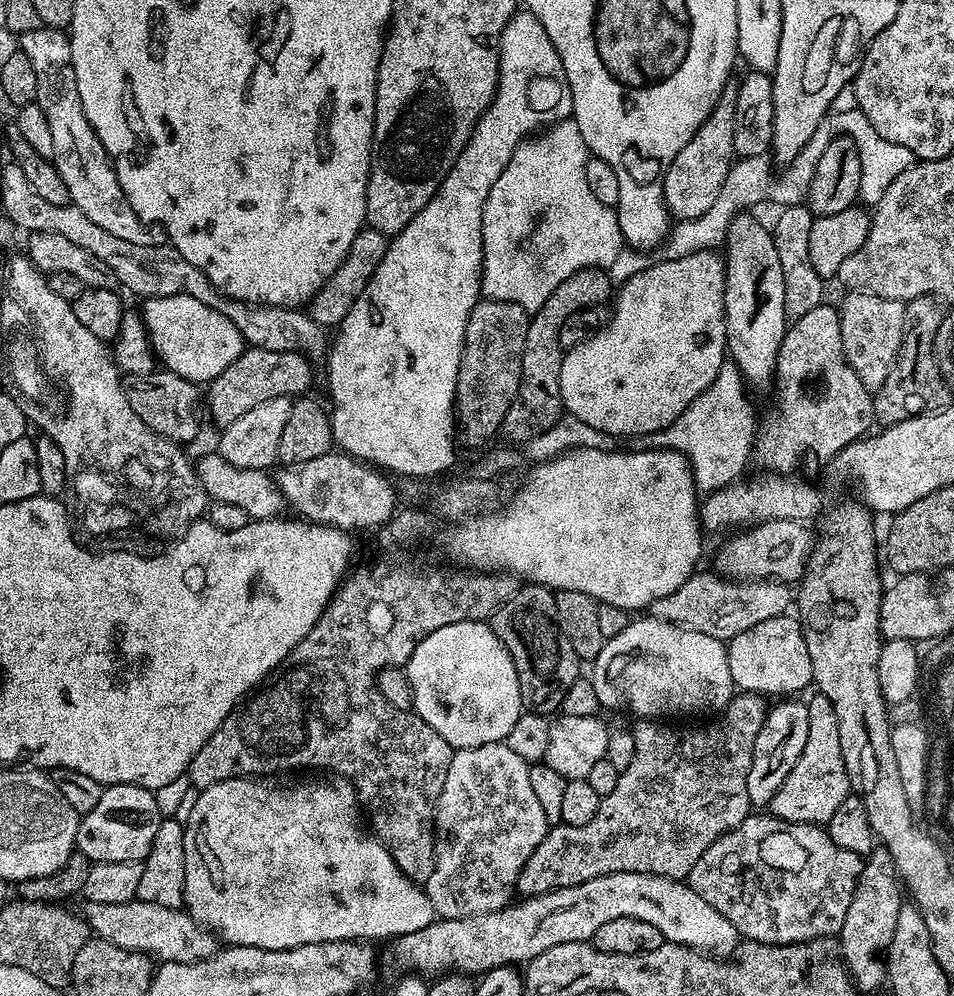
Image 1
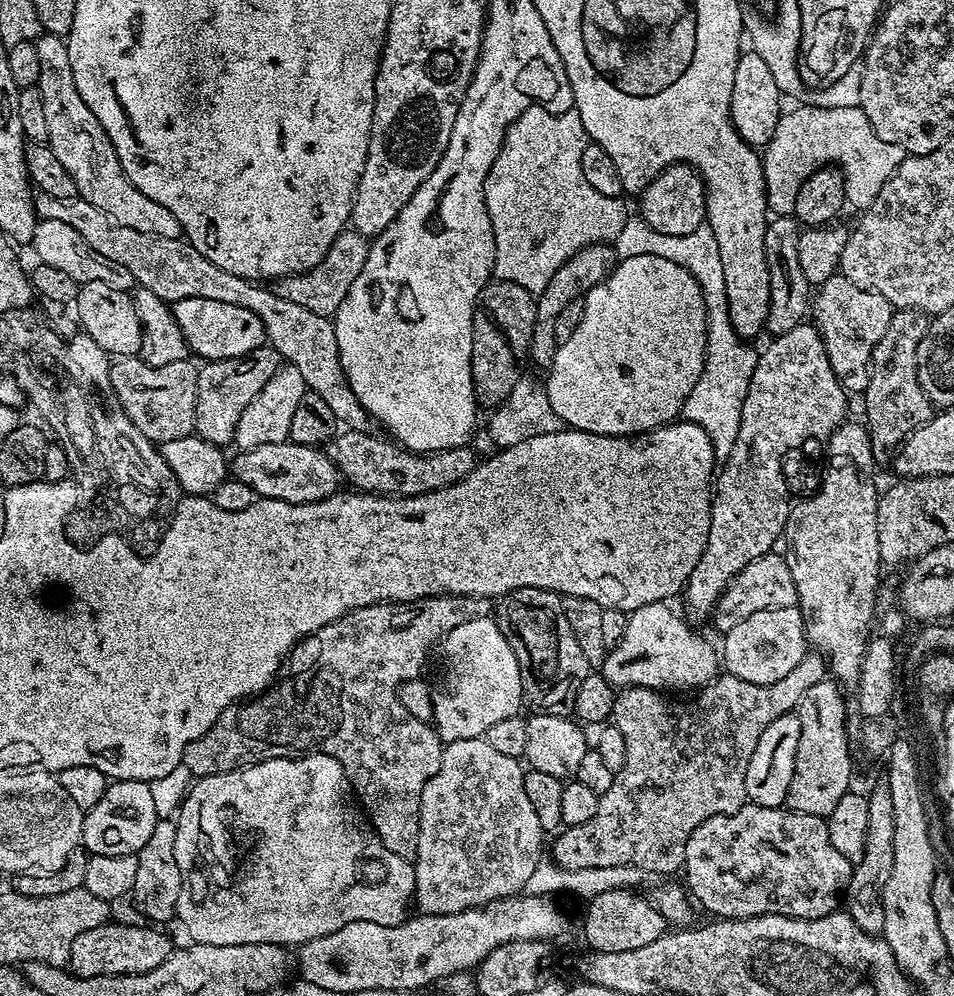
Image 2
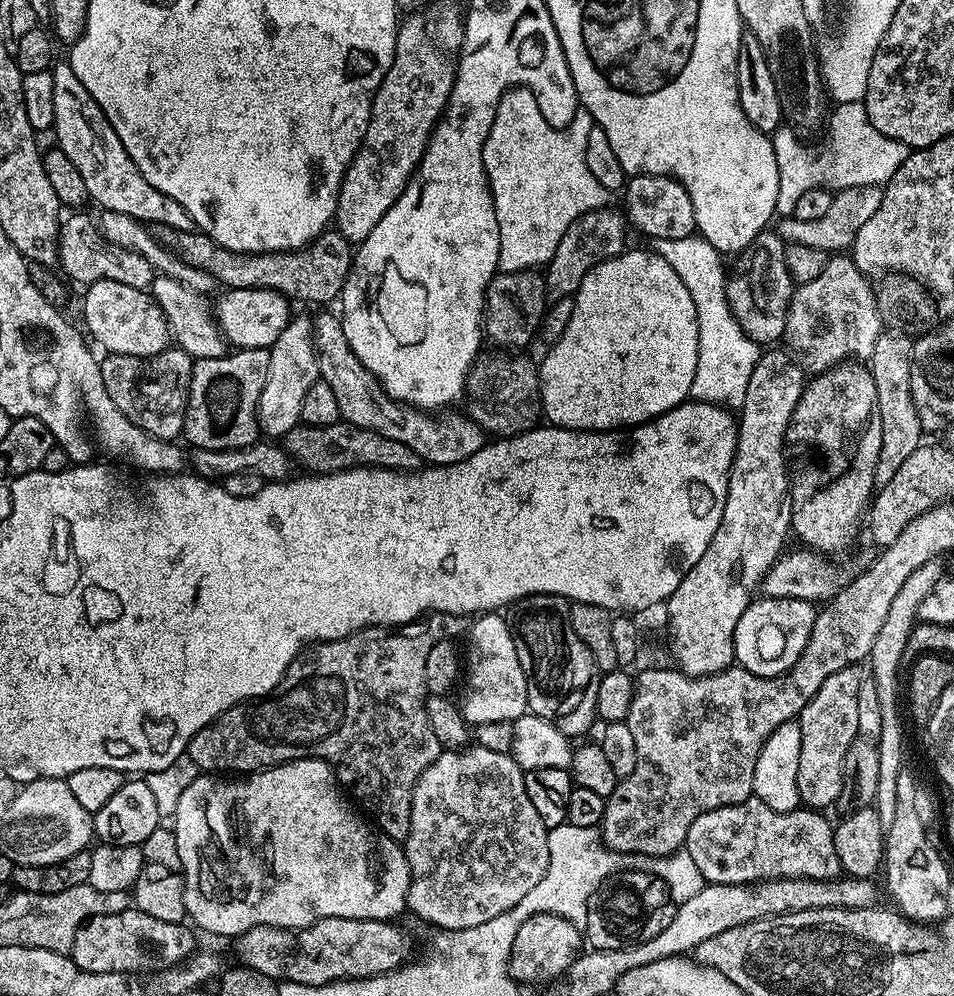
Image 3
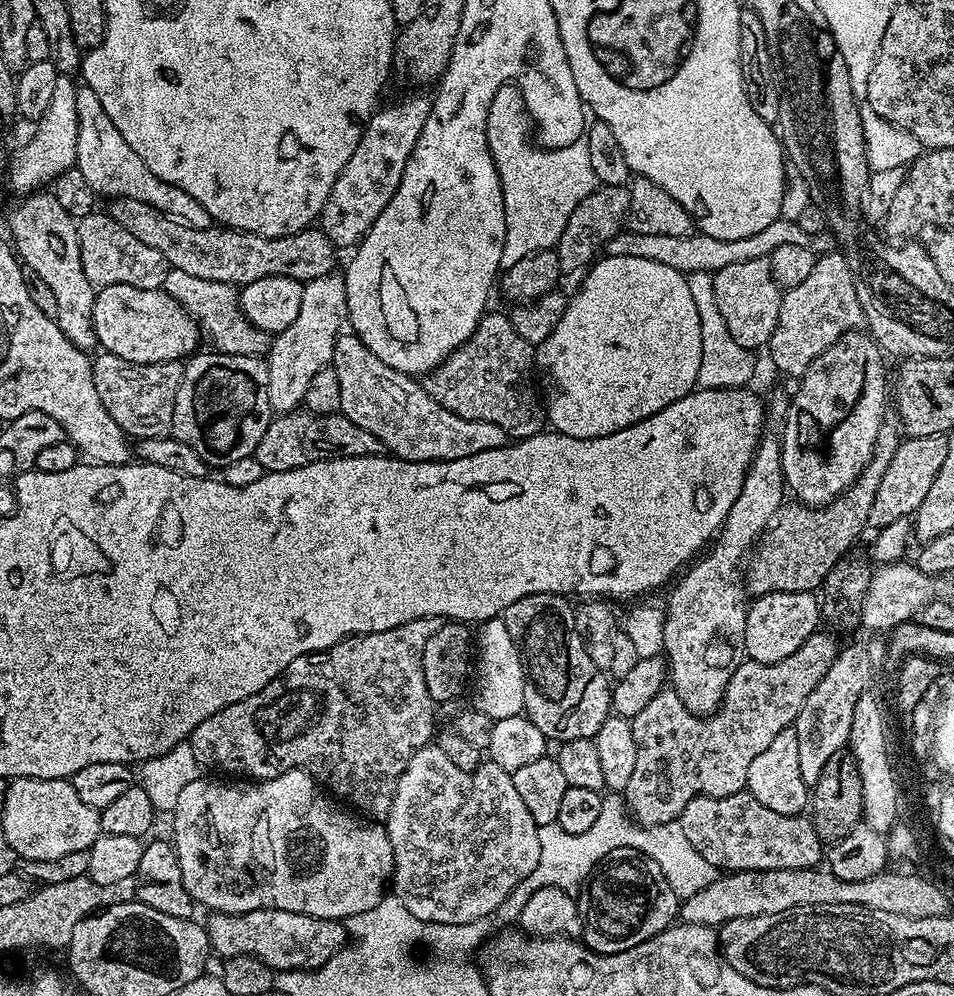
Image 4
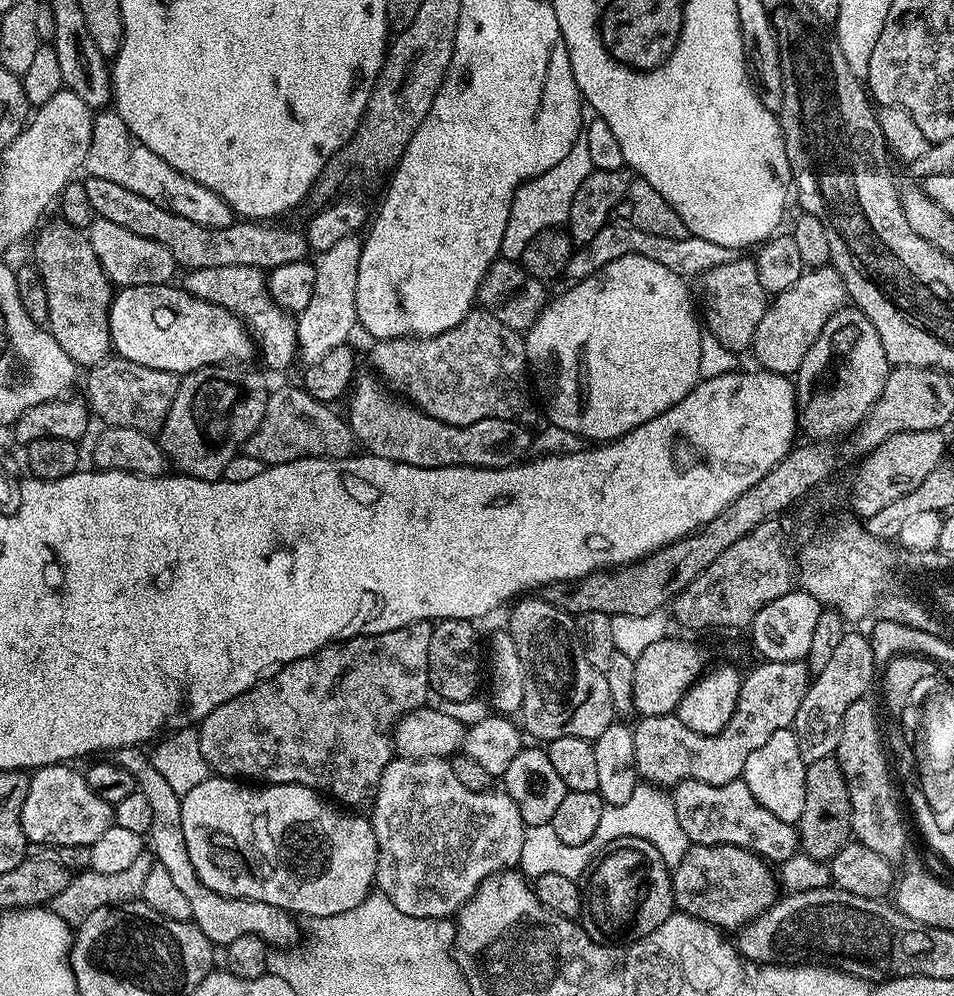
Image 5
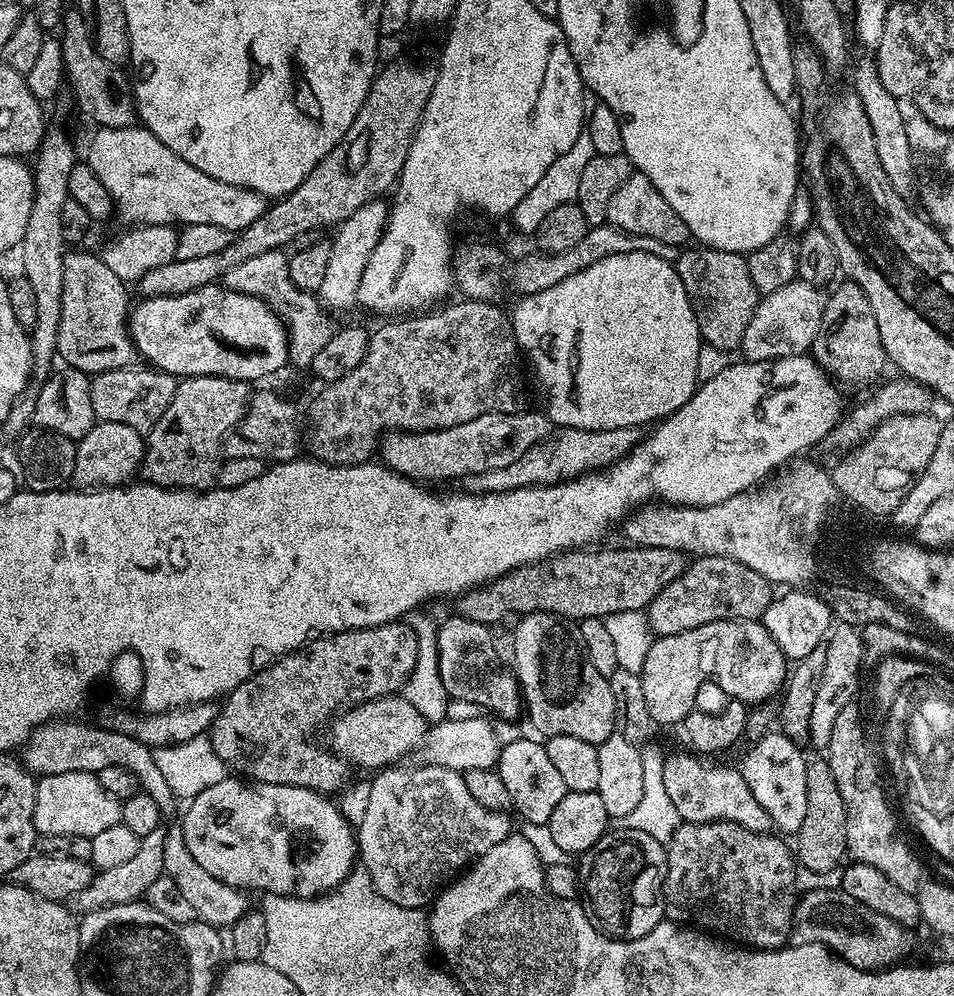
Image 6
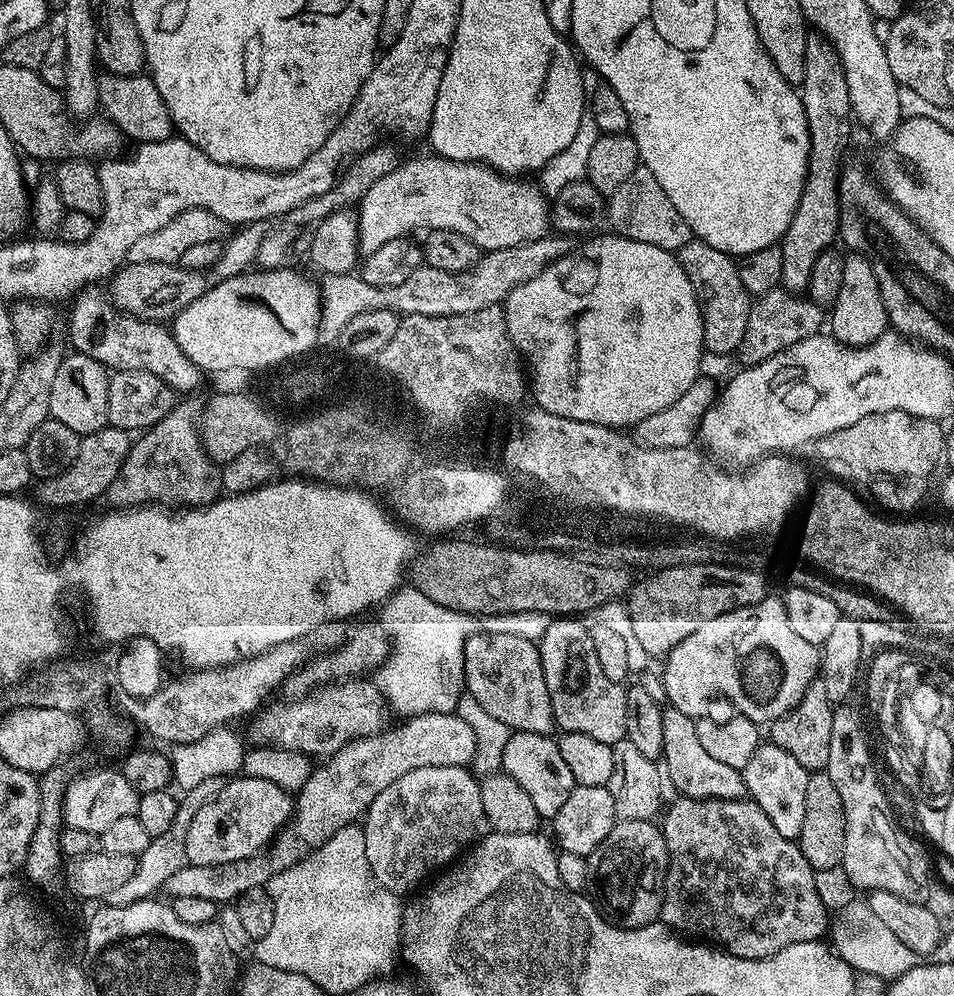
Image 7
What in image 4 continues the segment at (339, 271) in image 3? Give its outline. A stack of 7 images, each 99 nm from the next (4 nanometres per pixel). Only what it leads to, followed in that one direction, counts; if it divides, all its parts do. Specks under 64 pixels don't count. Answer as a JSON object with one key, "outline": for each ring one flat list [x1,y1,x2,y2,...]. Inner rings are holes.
{"outline":[[117,196,109,204,112,205,107,205,106,211,114,218,114,222,118,222,118,226,123,226,125,230,130,230,130,234,134,234,134,238,141,242,146,242,146,246,162,250,162,258,168,260,169,268,194,274,194,278,206,278,213,285,243,286,267,276,285,276,307,282,327,276,335,269,332,267,336,264,338,249,316,226,285,236,263,236,223,226,186,226,173,216,162,214,162,210,146,202,138,202,138,198]]}

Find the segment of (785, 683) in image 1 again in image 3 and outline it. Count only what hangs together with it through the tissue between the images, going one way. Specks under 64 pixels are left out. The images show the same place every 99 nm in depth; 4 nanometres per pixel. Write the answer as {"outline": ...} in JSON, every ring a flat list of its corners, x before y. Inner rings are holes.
{"outline":[[756,598,738,618,732,634,732,655,735,663,755,676,783,676,790,671,810,638,817,609,811,600,798,598]]}

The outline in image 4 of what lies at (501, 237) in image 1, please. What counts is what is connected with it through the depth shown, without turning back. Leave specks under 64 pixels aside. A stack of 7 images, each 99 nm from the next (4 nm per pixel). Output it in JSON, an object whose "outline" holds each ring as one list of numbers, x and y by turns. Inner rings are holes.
{"outline":[[514,82,504,84,490,102,486,138,502,182,506,210,506,242,502,246,501,269,522,262,535,252,548,248,548,200,556,200,556,236,560,239,574,208,598,186,590,162,580,165,556,164,540,154,540,146,531,144,528,134,530,110,524,105,524,94]]}

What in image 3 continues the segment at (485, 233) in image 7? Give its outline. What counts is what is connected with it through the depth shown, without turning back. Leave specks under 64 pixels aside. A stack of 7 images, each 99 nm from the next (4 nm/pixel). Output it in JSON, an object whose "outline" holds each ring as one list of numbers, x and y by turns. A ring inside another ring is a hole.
{"outline":[[300,316,289,319,288,324,278,334,272,347,266,352,264,385,260,391,258,407,254,412,254,420,268,438,283,438,290,429,300,423,302,398,310,386,319,377,320,371,316,362,316,346,314,343,314,324,311,319]]}

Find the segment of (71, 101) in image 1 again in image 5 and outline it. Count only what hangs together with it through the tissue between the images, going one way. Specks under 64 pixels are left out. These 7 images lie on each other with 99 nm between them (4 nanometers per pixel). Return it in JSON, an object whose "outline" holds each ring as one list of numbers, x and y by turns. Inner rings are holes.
{"outline":[[114,110,97,111,94,117,93,137,90,139,86,163,88,176,106,178,106,182,118,182,118,186,126,186,126,190,134,190,134,194,142,194,142,198,148,198,150,202,182,218,190,218,190,222,198,222,198,226,225,228,234,222,233,210,222,197,186,178,165,160,158,158,154,150,142,146,142,142,133,138]]}

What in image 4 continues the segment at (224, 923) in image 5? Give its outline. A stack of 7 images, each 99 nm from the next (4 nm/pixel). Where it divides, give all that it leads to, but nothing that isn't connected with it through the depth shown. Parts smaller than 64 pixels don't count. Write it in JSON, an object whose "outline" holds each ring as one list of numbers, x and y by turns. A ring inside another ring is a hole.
{"outline":[[263,908,249,912,212,912,209,917,209,920,206,920,208,946,215,955,217,952,220,958,253,956,266,962,266,966,270,966,273,973,302,972,321,968,346,943,346,928,341,921,323,920,306,914,294,914,286,910]]}

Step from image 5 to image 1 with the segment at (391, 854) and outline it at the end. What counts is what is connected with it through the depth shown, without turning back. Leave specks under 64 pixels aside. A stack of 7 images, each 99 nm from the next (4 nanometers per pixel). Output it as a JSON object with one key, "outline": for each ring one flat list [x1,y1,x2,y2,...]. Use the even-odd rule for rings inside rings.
{"outline":[[505,742,453,751,442,794,438,794,436,799,434,874,430,874,423,885,437,917,461,920,487,912,500,912,513,899,522,866,526,866,530,854,534,854,538,842,542,842,550,827,546,814,542,814,542,805,530,786,528,766]]}

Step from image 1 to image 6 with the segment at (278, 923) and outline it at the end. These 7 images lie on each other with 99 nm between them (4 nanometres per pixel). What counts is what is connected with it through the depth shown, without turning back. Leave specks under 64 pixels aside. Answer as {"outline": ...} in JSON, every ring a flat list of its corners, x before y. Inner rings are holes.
{"outline":[[227,778,222,782,217,782,209,789,202,790,200,794,190,800,188,809,184,812,184,821,182,827,184,830,184,841,190,850,190,854,194,854,194,862,198,862,198,866,202,866,202,870,206,870,206,874,210,874,214,878,218,878,218,882,228,884,232,888,241,890,249,890,253,888,259,894,271,894,274,896,302,896,305,898,315,898,324,895,326,892,338,887,344,883,344,880,351,874,354,865,358,860,358,836,348,825,348,820,331,804,327,795,315,792,309,788,299,788,298,786,286,786,285,784,262,784,259,782,245,782,240,778]]}

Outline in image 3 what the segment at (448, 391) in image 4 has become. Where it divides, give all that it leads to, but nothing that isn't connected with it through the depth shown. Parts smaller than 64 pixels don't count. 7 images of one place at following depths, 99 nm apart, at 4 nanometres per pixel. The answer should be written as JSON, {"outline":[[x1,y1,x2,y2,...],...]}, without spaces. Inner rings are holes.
{"outline":[[500,354,504,356,481,355,468,371,466,381,466,401,468,409,466,415,473,420,485,433,496,438,507,438,516,436,519,432,529,432,531,428,537,427,542,420,542,409,540,407,540,373,535,363,531,364,524,354]]}

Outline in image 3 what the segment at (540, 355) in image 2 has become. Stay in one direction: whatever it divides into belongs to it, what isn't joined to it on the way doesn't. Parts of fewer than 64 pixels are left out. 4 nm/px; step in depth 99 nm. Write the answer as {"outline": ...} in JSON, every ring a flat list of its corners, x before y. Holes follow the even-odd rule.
{"outline":[[612,206,596,208,578,217,562,235,551,262,546,265,544,285,549,301,560,300,564,296,575,297,578,286,587,272,625,251,624,228,626,229,625,213,620,210,615,212]]}

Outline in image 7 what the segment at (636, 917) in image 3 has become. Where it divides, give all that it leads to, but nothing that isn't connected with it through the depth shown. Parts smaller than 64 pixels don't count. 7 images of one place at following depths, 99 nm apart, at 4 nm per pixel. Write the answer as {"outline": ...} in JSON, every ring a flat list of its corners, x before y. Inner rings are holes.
{"outline":[[617,820,610,834,587,857,591,879,600,887,602,911,618,928,641,928,660,920,668,847,663,831,654,825,652,820]]}

